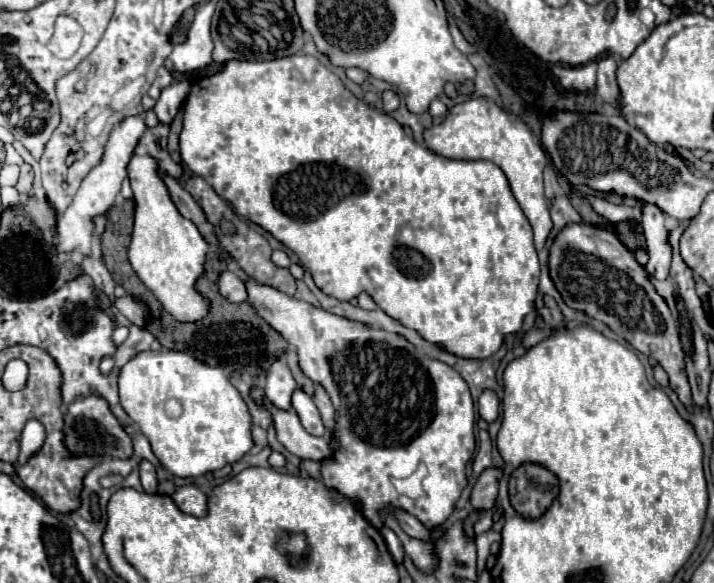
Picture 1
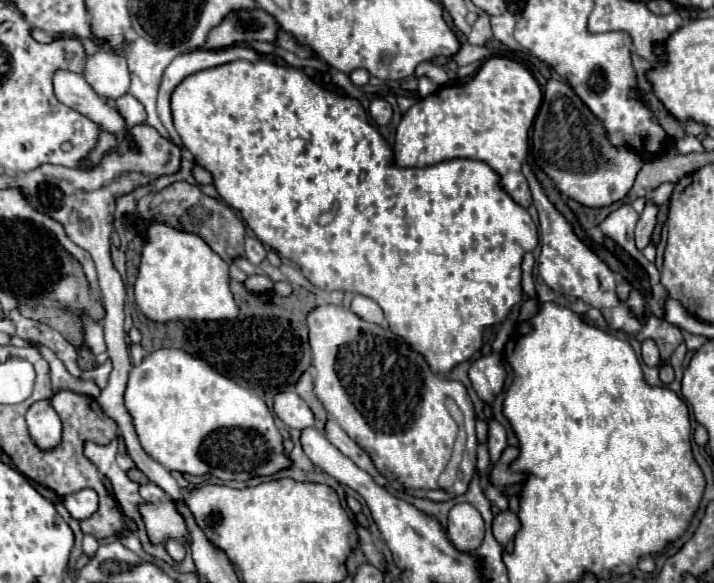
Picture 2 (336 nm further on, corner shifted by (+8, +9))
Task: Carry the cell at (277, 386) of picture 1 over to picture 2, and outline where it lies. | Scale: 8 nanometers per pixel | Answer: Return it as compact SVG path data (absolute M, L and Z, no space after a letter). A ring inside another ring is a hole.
M284 391L274 397L274 411L276 415L292 429L306 429L314 425L314 413L312 409L290 391Z

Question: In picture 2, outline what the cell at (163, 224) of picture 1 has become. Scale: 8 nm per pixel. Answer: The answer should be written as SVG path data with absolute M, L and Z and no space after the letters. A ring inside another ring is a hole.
M148 223L148 239L144 243L134 295L138 309L150 321L234 321L238 317L238 305L230 291L230 265L218 257L198 235L164 227L164 223Z

